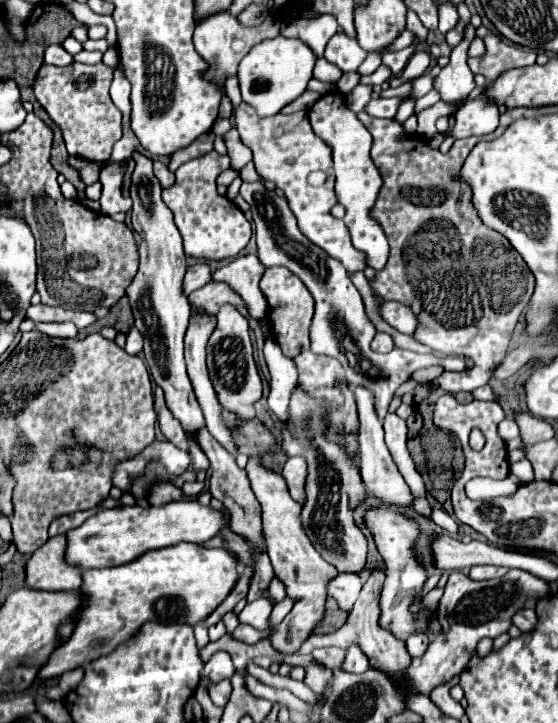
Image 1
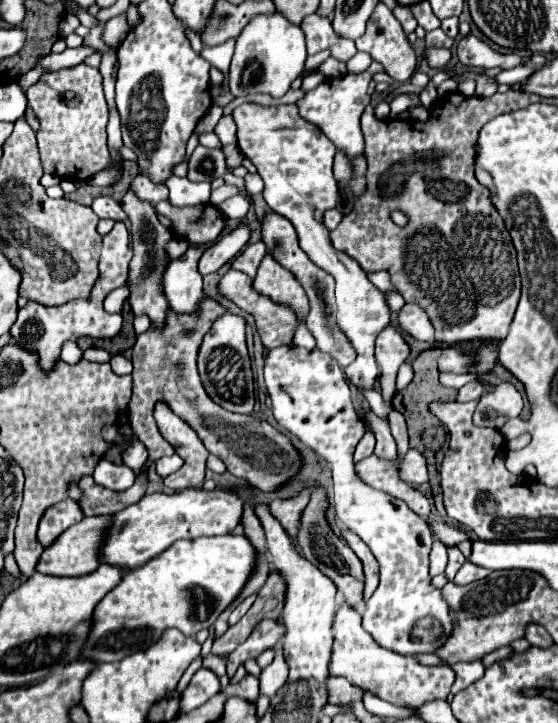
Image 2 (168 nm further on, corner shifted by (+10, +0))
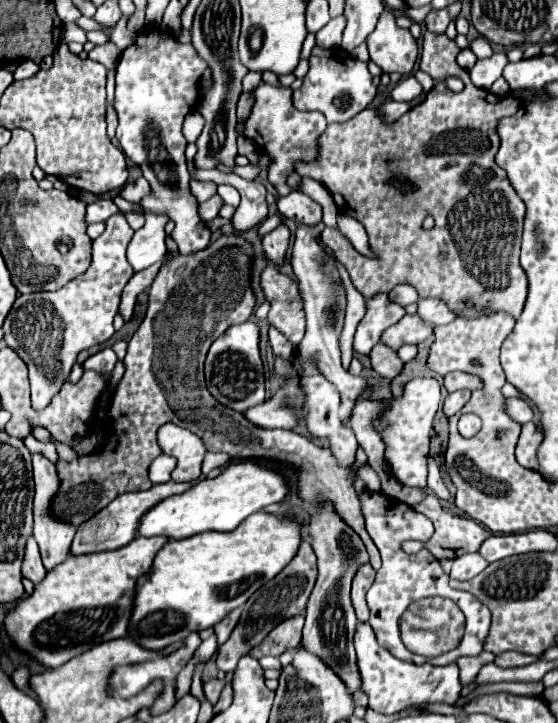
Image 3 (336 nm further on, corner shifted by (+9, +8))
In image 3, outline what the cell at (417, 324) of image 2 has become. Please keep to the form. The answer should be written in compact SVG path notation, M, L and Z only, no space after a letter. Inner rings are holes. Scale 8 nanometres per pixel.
M431 298L417 302L417 316L421 316L421 320L425 320L431 326L449 324L455 318L455 314L445 306L445 302Z

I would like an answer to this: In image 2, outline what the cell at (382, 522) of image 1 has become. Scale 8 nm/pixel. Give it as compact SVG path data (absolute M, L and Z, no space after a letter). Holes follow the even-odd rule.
M294 344L280 346L268 352L264 360L264 378L272 398L276 422L328 462L334 478L332 506L338 520L368 544L380 564L380 584L366 602L362 614L364 630L380 648L386 650L404 656L430 652L430 644L410 642L410 630L414 622L426 616L434 616L442 622L448 634L454 628L448 602L430 582L430 528L428 522L414 514L402 500L364 484L356 476L352 456L356 444L364 436L364 426L358 412L354 410L352 392L338 362L320 350L306 350Z

